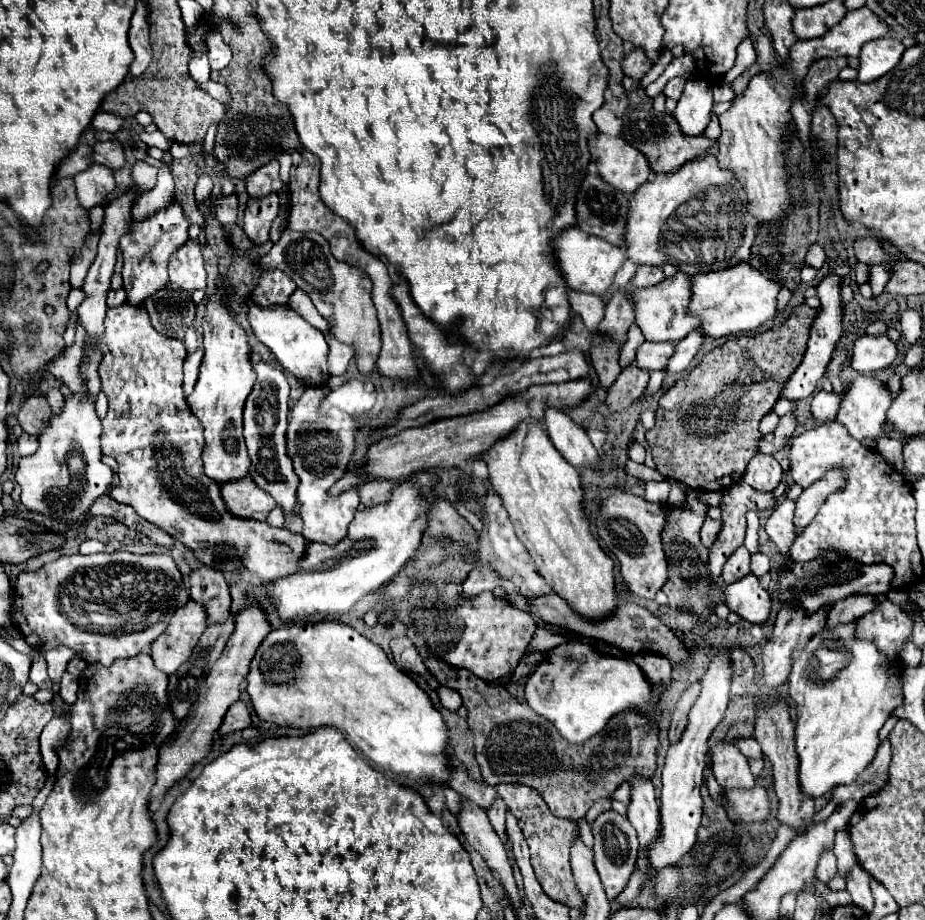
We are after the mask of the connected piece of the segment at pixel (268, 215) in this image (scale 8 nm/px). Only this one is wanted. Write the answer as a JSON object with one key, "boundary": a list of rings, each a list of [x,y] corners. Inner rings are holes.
{"boundary":[[[269,194],[265,198],[249,198],[245,210],[245,234],[251,242],[263,244],[269,240],[271,222],[277,218],[279,198],[277,194]]]}

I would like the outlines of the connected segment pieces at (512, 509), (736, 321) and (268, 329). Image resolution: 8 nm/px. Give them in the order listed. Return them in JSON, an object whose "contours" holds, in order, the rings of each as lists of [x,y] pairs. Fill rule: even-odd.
{"contours":[[[[521,422],[509,438],[481,454],[489,468],[491,490],[501,498],[517,538],[527,548],[547,584],[579,614],[603,618],[617,606],[615,564],[589,532],[581,506],[583,488],[579,474],[553,446],[541,422]]],[[[739,264],[727,270],[719,270],[719,272],[699,272],[695,276],[691,276],[691,302],[689,302],[689,314],[697,316],[701,320],[699,332],[705,338],[729,338],[729,336],[741,336],[747,332],[757,330],[763,322],[771,320],[775,316],[775,308],[777,308],[777,294],[779,294],[781,286],[779,282],[771,282],[767,280],[763,274],[759,274],[759,270],[753,270],[749,264]]],[[[249,300],[247,308],[249,308],[249,322],[253,326],[255,336],[275,354],[275,358],[279,360],[279,364],[285,370],[289,370],[305,386],[323,386],[323,384],[327,384],[327,380],[331,378],[331,372],[327,368],[329,346],[327,346],[327,340],[325,340],[323,332],[313,328],[295,310],[291,310],[287,306],[261,308],[253,300]]]]}

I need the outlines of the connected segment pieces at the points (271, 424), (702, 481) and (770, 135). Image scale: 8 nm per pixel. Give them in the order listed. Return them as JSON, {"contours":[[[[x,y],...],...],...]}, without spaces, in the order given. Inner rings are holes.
{"contours":[[[[267,362],[255,364],[255,372],[257,372],[257,382],[245,402],[245,412],[243,412],[243,420],[245,420],[243,438],[249,450],[249,458],[251,458],[249,476],[257,482],[257,486],[269,492],[277,500],[277,504],[281,504],[285,512],[293,512],[299,478],[293,472],[293,462],[287,456],[289,384],[287,384],[285,374]],[[257,466],[263,466],[263,470],[259,470]]],[[[801,304],[783,326],[775,326],[757,336],[731,338],[723,346],[705,354],[695,370],[677,380],[677,384],[661,396],[655,412],[655,426],[647,430],[645,440],[651,448],[655,468],[663,476],[673,476],[677,482],[695,490],[725,490],[723,486],[741,480],[749,460],[757,454],[757,442],[763,438],[759,432],[761,418],[773,410],[783,386],[803,360],[815,314],[815,308]]],[[[863,6],[859,10],[847,12],[845,18],[837,26],[831,26],[821,38],[797,40],[793,44],[793,50],[789,50],[789,62],[781,62],[769,74],[765,74],[765,72],[755,74],[749,80],[743,94],[737,96],[731,102],[731,108],[719,116],[721,138],[717,142],[717,146],[719,146],[717,162],[723,170],[733,172],[735,178],[739,180],[741,188],[747,194],[747,202],[749,202],[747,210],[757,220],[759,226],[779,222],[781,218],[785,218],[785,214],[789,214],[789,206],[793,206],[793,202],[789,202],[789,186],[785,182],[785,168],[783,168],[785,166],[785,140],[789,140],[789,126],[793,122],[793,116],[789,110],[791,110],[793,100],[799,96],[799,90],[803,88],[803,78],[807,74],[807,68],[811,66],[811,62],[821,60],[821,58],[829,58],[829,56],[859,56],[859,50],[865,42],[887,36],[887,34],[889,34],[889,28],[869,8]]]]}

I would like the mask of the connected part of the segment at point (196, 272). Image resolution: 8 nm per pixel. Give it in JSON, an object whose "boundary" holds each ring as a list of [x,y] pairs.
{"boundary":[[[187,240],[169,260],[169,280],[187,292],[205,290],[205,260],[199,240]]]}

